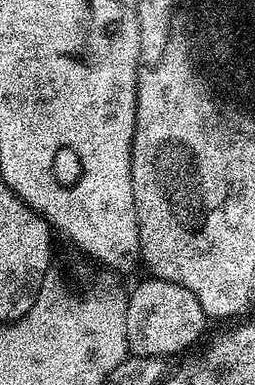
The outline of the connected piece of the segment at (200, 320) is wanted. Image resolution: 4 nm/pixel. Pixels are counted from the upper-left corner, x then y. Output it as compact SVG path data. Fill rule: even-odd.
M147 277L128 294L126 330L129 353L136 357L164 357L185 350L201 335L207 324L198 297L181 284Z

